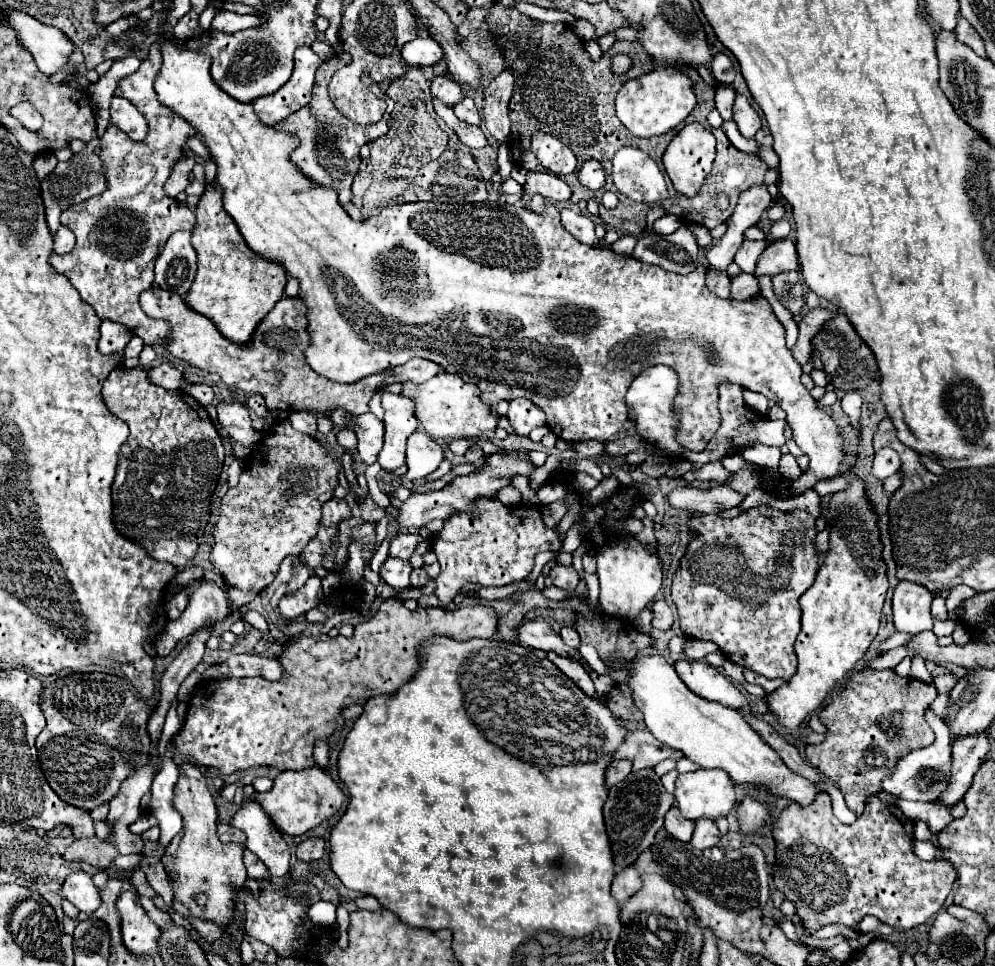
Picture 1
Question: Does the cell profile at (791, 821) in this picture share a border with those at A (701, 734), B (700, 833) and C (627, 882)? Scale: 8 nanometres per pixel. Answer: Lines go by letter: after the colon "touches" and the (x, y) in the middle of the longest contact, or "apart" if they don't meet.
A: touches (808, 803)
B: apart
C: apart

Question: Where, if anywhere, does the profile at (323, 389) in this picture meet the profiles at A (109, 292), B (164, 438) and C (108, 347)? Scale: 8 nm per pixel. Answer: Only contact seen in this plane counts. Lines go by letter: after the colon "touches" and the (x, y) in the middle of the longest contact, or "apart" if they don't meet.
A: touches (155, 318)
B: apart
C: apart

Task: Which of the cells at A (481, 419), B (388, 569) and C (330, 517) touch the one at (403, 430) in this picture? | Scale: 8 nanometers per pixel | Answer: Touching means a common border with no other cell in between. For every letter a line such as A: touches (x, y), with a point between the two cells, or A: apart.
A: touches (412, 409)
B: apart
C: apart

